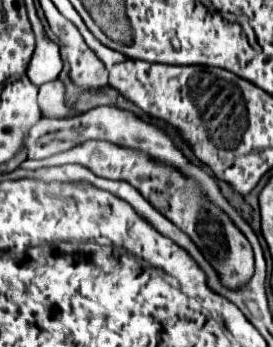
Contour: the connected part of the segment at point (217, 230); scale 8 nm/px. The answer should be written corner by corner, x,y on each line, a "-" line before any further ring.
89,141
69,149
67,153
59,153
41,161
27,159
21,163
21,169
41,169
41,167
53,167
53,165
65,165
65,163
83,165
105,179
121,179
131,183
159,213
163,213
173,225
177,225
181,231
185,231
185,235
191,237
191,241
199,247
205,259
215,267
225,287
243,287
253,277
255,263
253,263
253,249
249,241
241,235
241,231
231,223
231,219
219,207
203,199
197,187
175,169
161,167
143,153
123,149
107,141

